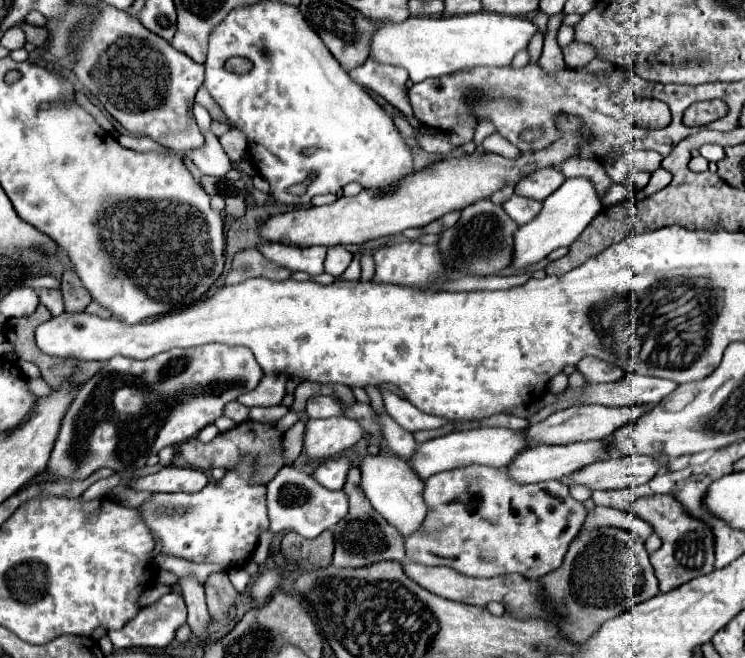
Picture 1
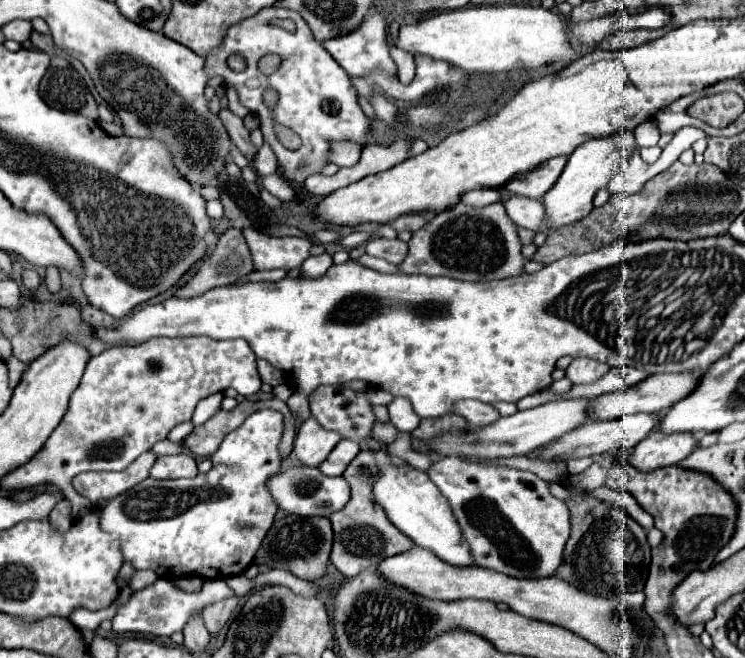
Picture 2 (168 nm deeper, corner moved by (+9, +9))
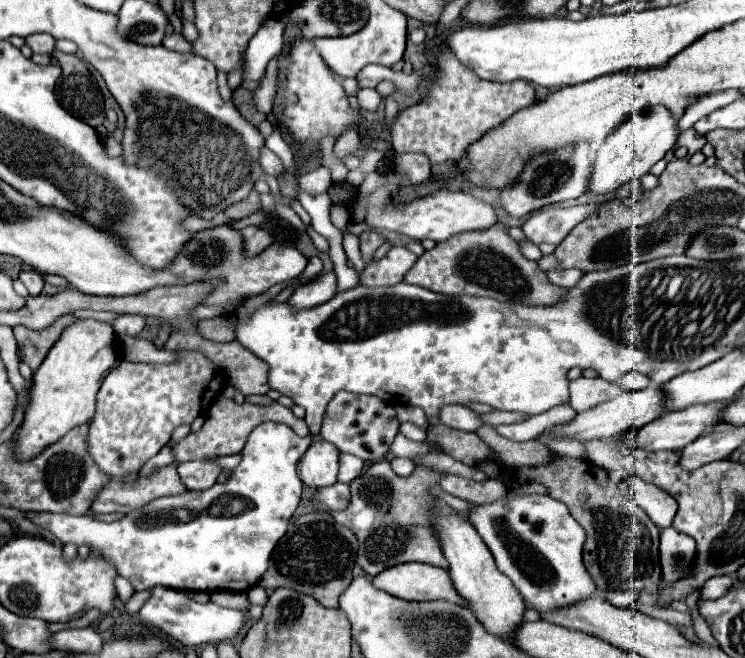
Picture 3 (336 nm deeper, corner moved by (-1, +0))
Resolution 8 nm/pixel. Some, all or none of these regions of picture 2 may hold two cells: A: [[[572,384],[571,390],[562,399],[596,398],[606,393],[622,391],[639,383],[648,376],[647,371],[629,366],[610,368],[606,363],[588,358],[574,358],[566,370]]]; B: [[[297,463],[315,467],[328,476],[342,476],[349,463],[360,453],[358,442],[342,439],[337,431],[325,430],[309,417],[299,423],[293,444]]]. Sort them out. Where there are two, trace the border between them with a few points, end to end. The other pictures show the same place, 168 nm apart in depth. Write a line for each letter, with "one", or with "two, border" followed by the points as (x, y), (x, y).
A: two, border (610, 368), (599, 380), (584, 385), (572, 386)
B: two, border (342, 439), (328, 454), (317, 467)

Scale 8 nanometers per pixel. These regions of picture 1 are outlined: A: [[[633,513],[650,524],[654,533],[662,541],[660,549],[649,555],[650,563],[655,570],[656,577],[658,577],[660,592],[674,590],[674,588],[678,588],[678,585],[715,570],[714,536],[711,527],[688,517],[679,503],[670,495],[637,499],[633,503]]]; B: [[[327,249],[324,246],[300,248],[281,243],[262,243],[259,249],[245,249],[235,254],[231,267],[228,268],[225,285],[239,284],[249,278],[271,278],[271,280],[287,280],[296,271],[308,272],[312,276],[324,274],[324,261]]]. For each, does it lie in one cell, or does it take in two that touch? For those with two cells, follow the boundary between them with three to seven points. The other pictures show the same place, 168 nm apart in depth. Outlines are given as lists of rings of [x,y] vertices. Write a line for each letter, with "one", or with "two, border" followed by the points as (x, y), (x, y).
A: one
B: two, border (259, 249), (268, 259), (294, 271)

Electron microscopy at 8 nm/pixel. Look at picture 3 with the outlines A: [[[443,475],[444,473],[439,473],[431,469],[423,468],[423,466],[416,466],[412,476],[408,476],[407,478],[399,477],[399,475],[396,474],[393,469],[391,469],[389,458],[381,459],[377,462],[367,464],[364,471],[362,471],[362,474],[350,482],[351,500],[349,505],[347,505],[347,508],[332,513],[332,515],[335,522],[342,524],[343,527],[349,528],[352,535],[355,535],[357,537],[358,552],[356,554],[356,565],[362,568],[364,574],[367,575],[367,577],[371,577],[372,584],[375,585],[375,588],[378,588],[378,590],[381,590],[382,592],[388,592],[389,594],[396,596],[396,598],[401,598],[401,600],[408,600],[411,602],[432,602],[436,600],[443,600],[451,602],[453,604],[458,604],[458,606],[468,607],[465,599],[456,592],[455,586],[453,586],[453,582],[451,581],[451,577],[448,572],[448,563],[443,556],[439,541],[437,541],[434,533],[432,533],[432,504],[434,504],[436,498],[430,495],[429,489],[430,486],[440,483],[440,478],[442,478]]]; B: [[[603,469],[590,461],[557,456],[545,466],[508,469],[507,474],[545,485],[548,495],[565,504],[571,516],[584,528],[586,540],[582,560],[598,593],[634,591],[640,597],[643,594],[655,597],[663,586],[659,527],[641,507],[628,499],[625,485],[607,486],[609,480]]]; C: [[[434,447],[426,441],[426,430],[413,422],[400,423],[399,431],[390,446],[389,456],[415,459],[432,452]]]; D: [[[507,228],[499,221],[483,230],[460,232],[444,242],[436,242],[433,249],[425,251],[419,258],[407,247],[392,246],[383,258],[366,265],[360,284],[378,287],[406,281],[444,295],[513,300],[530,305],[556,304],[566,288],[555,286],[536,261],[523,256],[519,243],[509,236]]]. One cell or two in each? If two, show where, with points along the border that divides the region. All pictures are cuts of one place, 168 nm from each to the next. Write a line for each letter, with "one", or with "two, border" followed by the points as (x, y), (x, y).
A: two, border (447, 569), (430, 563), (408, 561), (387, 567), (372, 579)
B: one
C: two, border (399, 431), (413, 441), (425, 441)
D: two, border (418, 258), (403, 276), (404, 280)

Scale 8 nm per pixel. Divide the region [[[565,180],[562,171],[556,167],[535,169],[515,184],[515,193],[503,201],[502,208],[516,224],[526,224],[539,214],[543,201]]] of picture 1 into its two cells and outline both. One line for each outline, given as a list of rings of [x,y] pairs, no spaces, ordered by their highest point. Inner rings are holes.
[[[556,167],[535,169],[515,184],[515,193],[525,198],[544,201],[560,188],[565,180],[562,171]]]
[[[513,193],[512,197],[507,197],[507,200],[503,201],[501,205],[511,220],[522,225],[530,222],[539,214],[543,207],[543,201],[525,198],[525,196],[520,196],[518,193]]]

